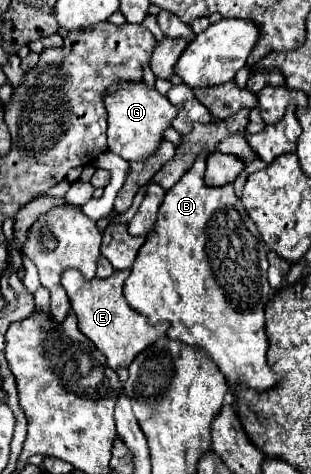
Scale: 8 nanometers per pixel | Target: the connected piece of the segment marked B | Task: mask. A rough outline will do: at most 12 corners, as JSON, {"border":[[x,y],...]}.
{"border":[[206,158],[166,192],[128,304],[232,390],[266,362],[268,248]]}

